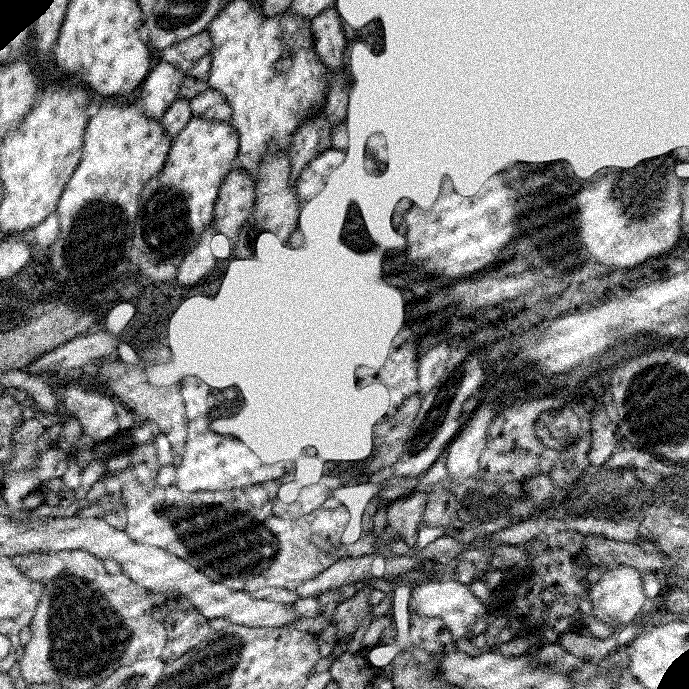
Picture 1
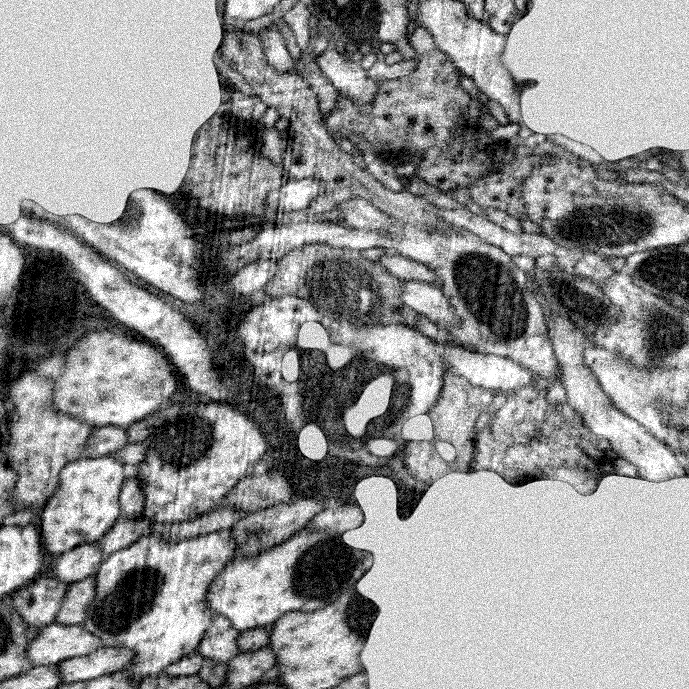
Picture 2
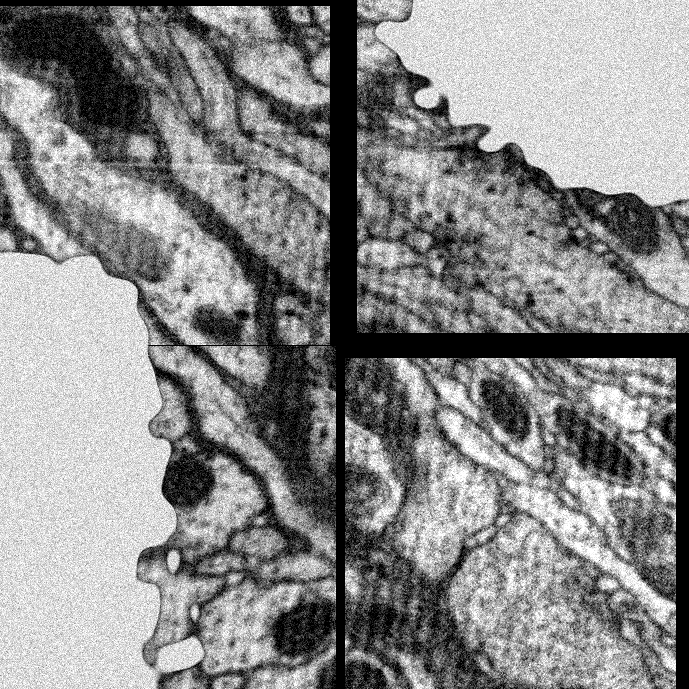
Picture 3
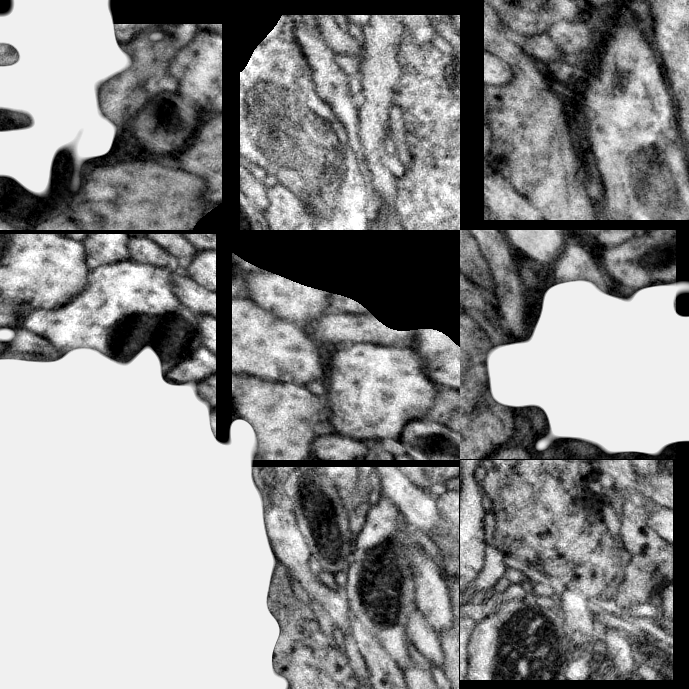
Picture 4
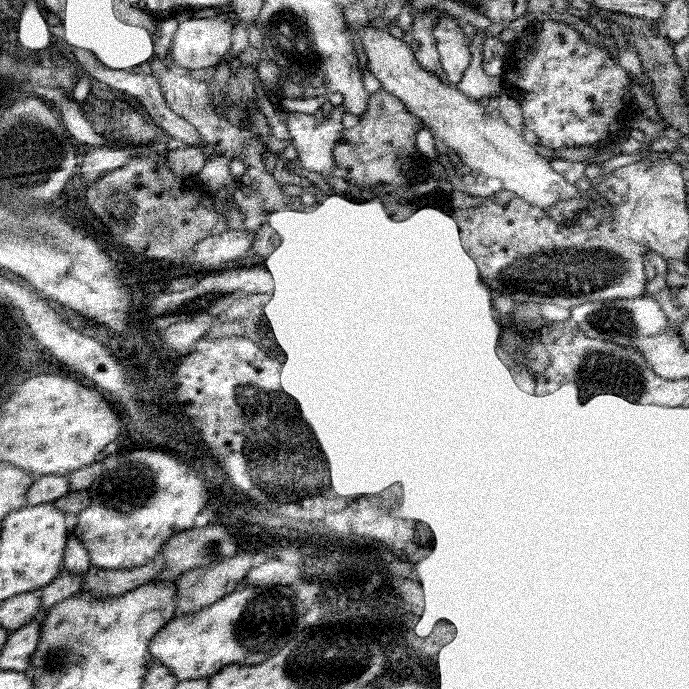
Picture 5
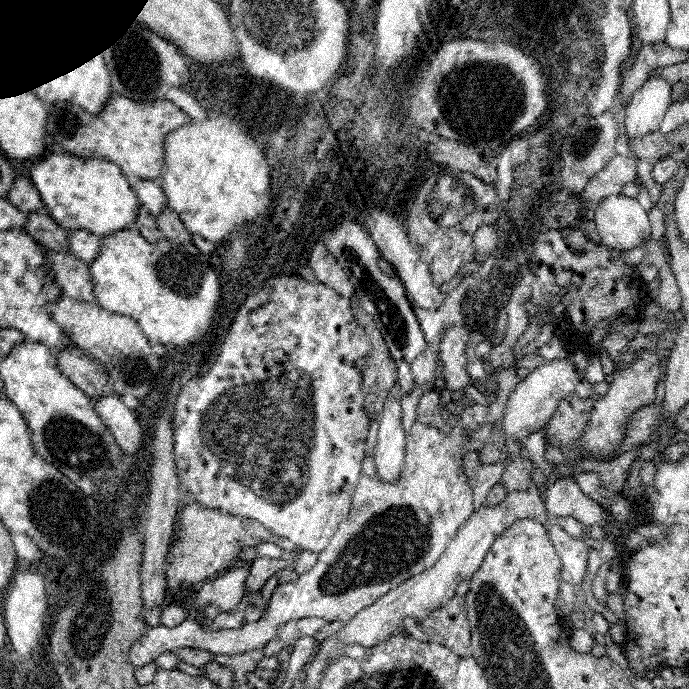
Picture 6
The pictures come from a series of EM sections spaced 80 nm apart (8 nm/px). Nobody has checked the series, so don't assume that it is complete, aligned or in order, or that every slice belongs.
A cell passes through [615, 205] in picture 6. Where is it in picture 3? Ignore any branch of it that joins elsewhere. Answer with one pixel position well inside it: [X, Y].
[367, 48]

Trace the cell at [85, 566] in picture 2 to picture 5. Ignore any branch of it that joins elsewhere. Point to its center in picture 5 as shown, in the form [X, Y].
[17, 612]

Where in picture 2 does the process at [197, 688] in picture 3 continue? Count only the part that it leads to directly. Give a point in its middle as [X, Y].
[220, 644]

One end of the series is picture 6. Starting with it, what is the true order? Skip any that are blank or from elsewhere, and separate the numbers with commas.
6, 1, 5, 2, 4, 3

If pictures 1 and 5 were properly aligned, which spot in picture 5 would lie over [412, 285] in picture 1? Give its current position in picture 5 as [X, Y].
[127, 413]

